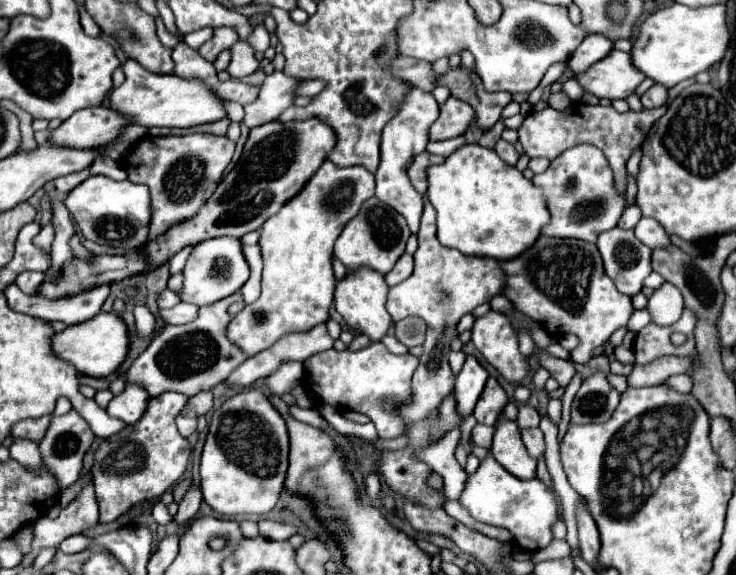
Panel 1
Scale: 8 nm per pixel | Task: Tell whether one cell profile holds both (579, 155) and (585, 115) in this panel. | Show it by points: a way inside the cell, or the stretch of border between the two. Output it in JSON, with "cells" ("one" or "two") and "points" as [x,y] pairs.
{"cells":"two","points":[[550,161],[555,160],[560,154],[574,146],[591,144],[604,152],[604,156],[608,159],[608,164],[614,175],[614,186],[620,192]]}

